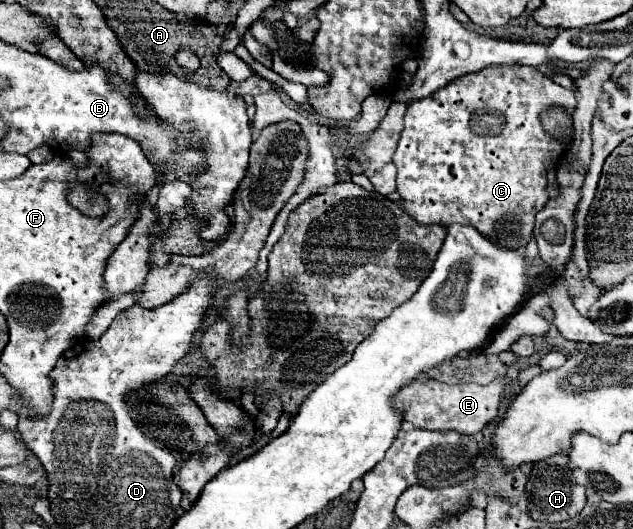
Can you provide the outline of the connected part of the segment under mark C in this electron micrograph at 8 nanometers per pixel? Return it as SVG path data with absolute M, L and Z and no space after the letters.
M511 64L511 66L487 66L481 72L475 74L465 74L453 82L449 82L445 88L433 92L427 98L415 100L407 106L405 118L403 118L403 130L401 130L401 138L397 144L397 150L393 154L393 164L397 166L397 192L401 194L403 202L405 202L405 212L419 224L441 224L441 226L449 226L449 224L467 224L477 228L483 236L487 236L489 240L505 246L505 248L521 248L529 242L533 226L535 226L535 214L541 212L547 204L547 170L549 166L555 166L557 160L561 160L563 144L559 142L557 136L549 134L543 128L541 116L549 114L549 110L553 108L563 108L563 112L567 116L573 116L575 108L577 108L577 100L573 90L559 86L557 82L553 82L549 76L541 74L537 68L533 66L519 66L519 64Z

